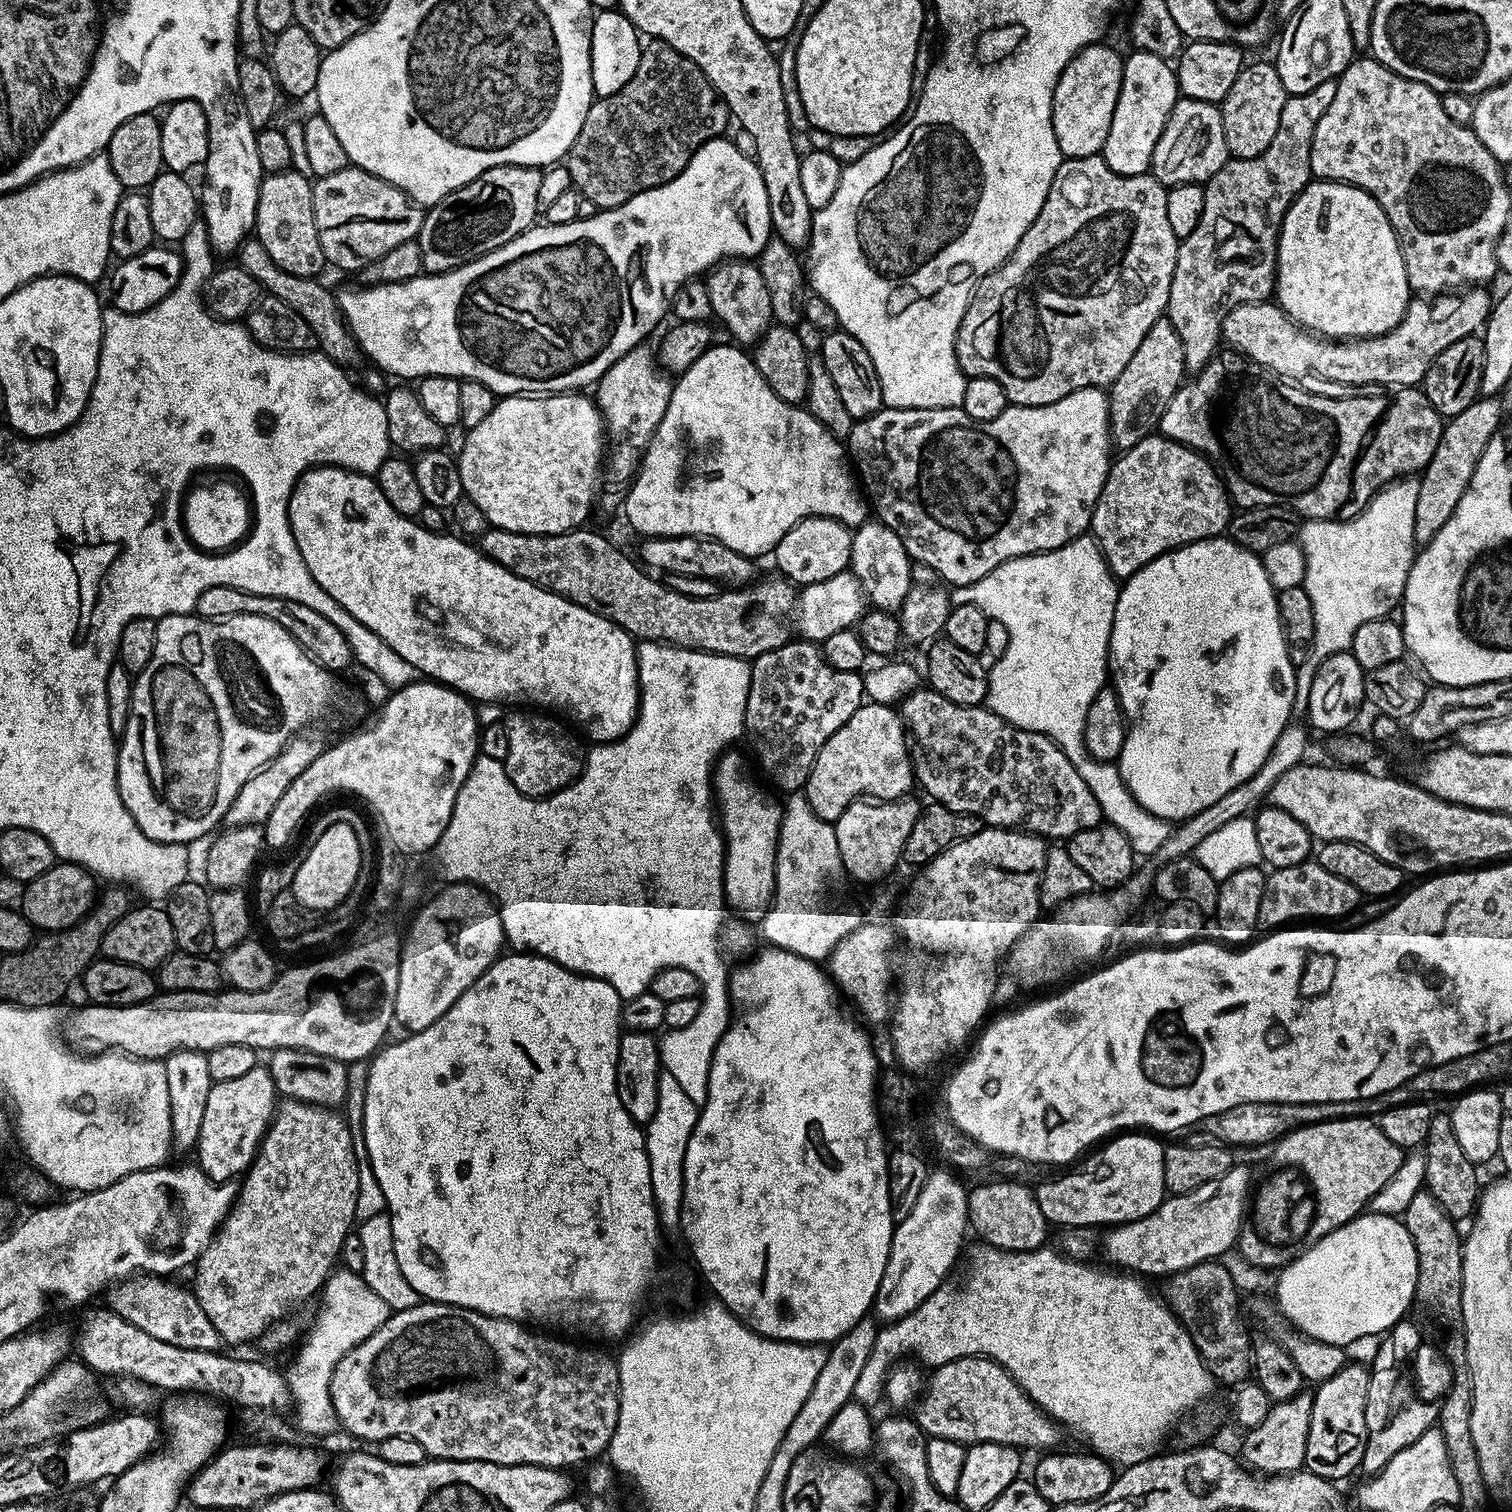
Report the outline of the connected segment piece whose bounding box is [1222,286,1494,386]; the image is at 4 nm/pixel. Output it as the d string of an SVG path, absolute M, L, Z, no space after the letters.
M1472 286L1459 294L1441 294L1431 302L1424 298L1409 299L1402 322L1394 330L1381 336L1367 336L1365 340L1321 338L1295 324L1275 302L1237 304L1223 318L1222 340L1229 349L1247 356L1273 377L1289 382L1308 382L1304 380L1310 379L1313 372L1332 384L1416 386L1446 346L1485 327L1494 305L1488 290Z

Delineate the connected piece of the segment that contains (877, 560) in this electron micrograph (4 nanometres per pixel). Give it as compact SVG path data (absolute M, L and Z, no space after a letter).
M869 519L853 531L850 571L860 583L865 601L873 609L895 613L903 608L906 594L914 587L912 568L914 564L902 546L902 538L898 538L890 526L881 524L879 519Z

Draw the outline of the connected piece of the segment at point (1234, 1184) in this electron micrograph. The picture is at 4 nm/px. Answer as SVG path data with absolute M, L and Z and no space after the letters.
M1234 1166L1222 1174L1222 1178L1214 1178L1214 1182L1198 1186L1198 1190L1181 1196L1169 1195L1154 1211L1146 1214L1146 1218L1115 1225L1105 1240L1103 1237L1102 1252L1108 1255L1110 1263L1117 1264L1112 1265L1117 1269L1144 1278L1167 1278L1176 1272L1185 1272L1190 1266L1215 1261L1223 1252L1231 1253L1237 1243L1240 1226L1245 1223L1249 1204L1248 1172Z

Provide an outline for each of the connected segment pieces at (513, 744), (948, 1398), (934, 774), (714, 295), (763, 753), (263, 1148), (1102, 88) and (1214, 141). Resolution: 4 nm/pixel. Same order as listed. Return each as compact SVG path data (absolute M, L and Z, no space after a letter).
M528 710L516 711L520 712L503 721L504 729L508 731L510 738L510 750L506 750L504 759L506 774L523 796L551 796L579 776L582 767L581 753L579 756L562 737L556 736L556 724L552 721L555 719L551 715L533 714Z
M963 1356L933 1367L931 1372L922 1396L924 1405L914 1413L925 1437L950 1438L965 1446L994 1442L1017 1450L1052 1450L1059 1445L1056 1443L1061 1429L1056 1421L1025 1394L1022 1386L998 1362L987 1356Z
M927 686L899 701L898 711L910 733L915 783L919 787L921 784L935 803L976 816L994 828L1015 828L1041 838L1053 836L1056 842L1067 841L1069 836L1090 830L1104 820L1098 800L1090 794L1090 786L1086 786L1074 762L1048 736L1007 724L987 706L967 708L950 702L950 698L942 698L942 694Z
M733 258L717 264L707 273L706 283L710 290L713 317L724 323L725 330L733 336L731 339L737 345L755 345L772 327L774 321L770 310L770 294L759 267L751 259Z
M793 638L787 644L770 650L751 661L750 694L746 698L744 736L760 763L760 768L784 791L791 794L801 791L808 781L814 758L824 743L865 703L864 678L860 672L834 670L823 658L819 643Z
M285 1099L277 1107L272 1123L268 1125L268 1131L264 1133L264 1139L261 1140L260 1147L256 1149L256 1157L252 1159L252 1165L242 1177L242 1183L239 1185L236 1201L233 1202L228 1217L220 1225L219 1232L213 1234L211 1242L194 1265L194 1271L196 1271L194 1291L198 1298L198 1306L202 1306L206 1318L210 1318L210 1323L213 1324L214 1330L218 1330L220 1339L225 1345L244 1344L247 1340L256 1342L264 1331L284 1320L295 1304L310 1299L312 1295L315 1297L337 1267L344 1239L350 1235L357 1223L358 1166L352 1145L352 1132L348 1129L347 1119L339 1111L330 1108L319 1108L317 1104L303 1104L297 1100Z
M1104 43L1088 44L1078 54L1074 54L1074 58L1070 58L1066 70L1062 70L1054 86L1052 99L1054 138L1060 147L1061 157L1069 160L1101 155L1104 151L1106 134L1110 134L1110 122L1114 122L1114 106L1118 106L1118 94L1122 90L1125 57L1119 56L1110 45Z
M1180 98L1168 116L1162 138L1158 138L1158 146L1154 146L1150 172L1159 184L1165 186L1204 184L1211 176L1218 174L1218 170L1222 170L1222 166L1228 163L1229 159L1230 153L1226 146L1226 134L1222 130L1219 107Z

